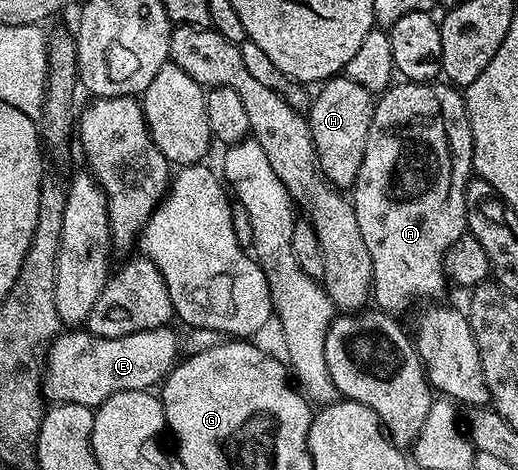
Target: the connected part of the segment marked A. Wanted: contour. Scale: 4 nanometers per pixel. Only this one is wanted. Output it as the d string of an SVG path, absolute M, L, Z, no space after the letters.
M401 81L390 86L373 108L371 133L367 133L363 165L359 165L357 179L351 188L351 202L359 221L359 233L363 233L367 253L371 253L371 299L386 313L405 311L416 299L436 300L433 298L447 287L445 254L461 235L466 234L465 218L469 206L465 200L465 187L474 174L473 138L470 115L465 108L467 99L461 95L464 94L458 88L445 81Z

